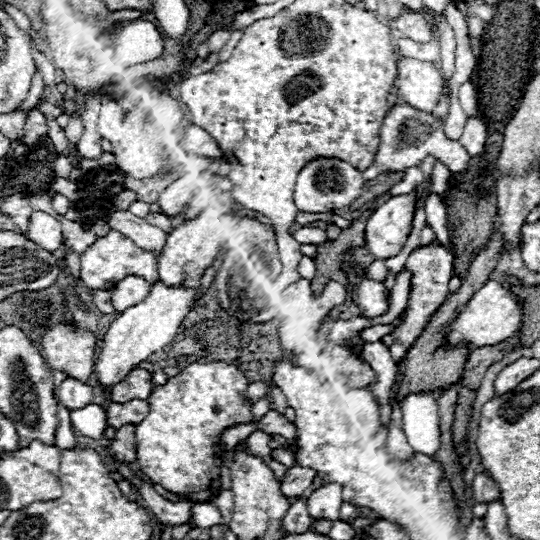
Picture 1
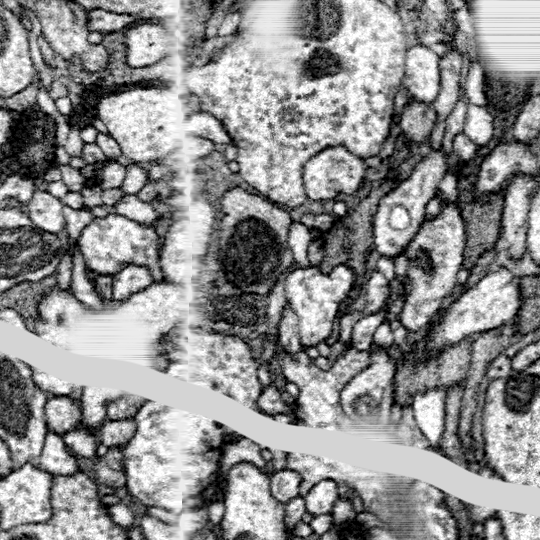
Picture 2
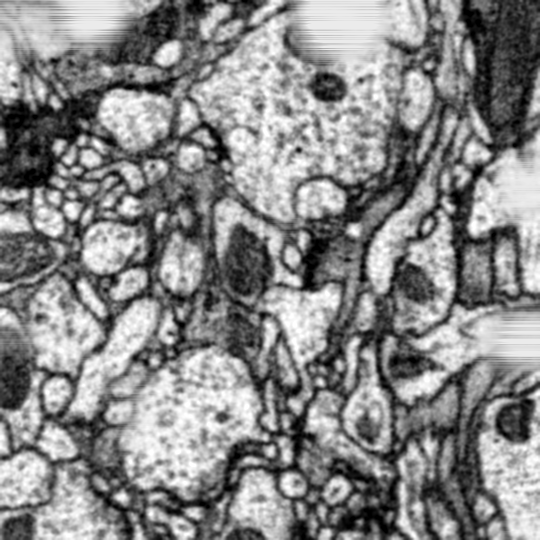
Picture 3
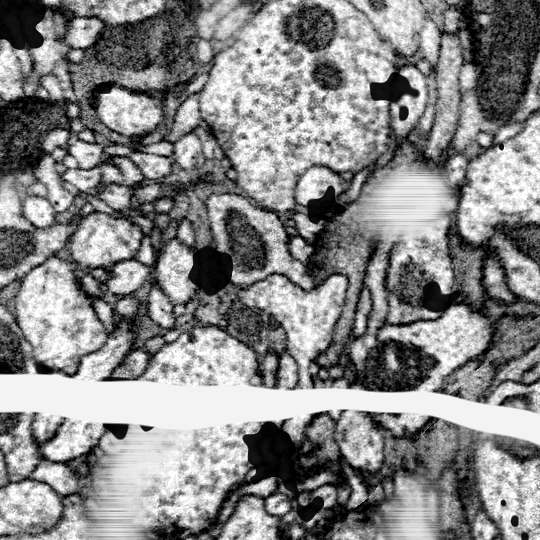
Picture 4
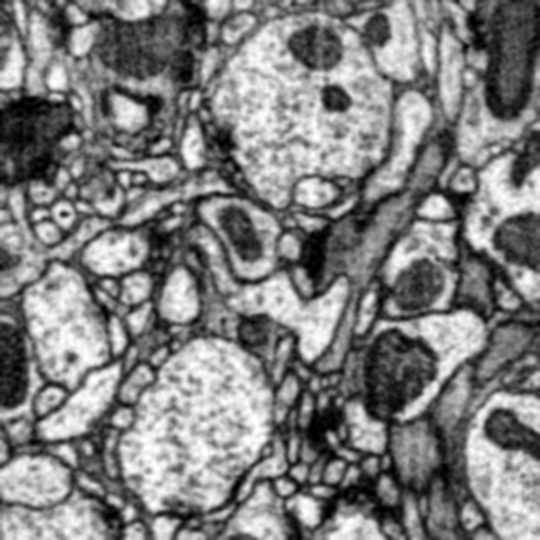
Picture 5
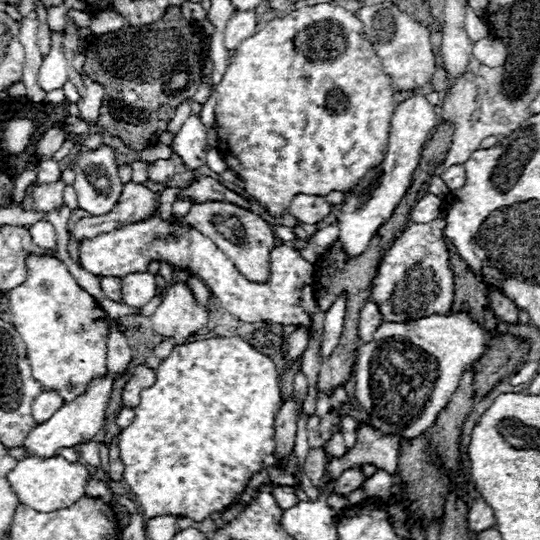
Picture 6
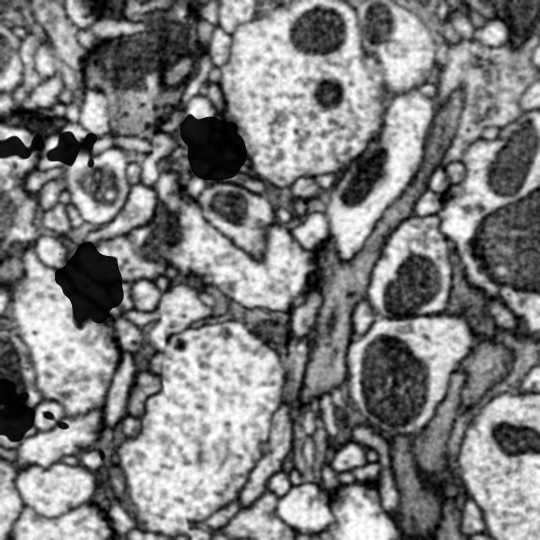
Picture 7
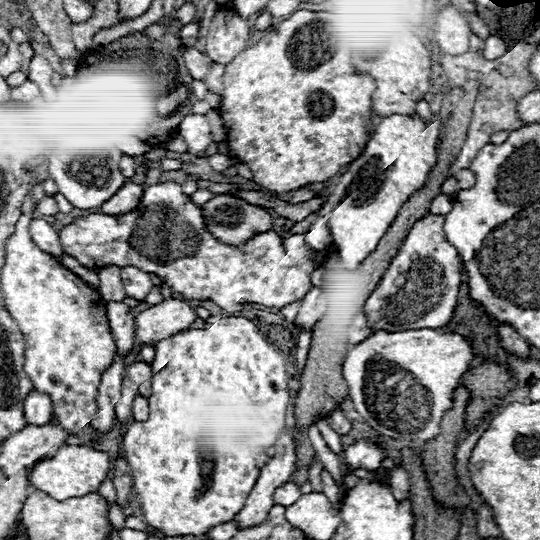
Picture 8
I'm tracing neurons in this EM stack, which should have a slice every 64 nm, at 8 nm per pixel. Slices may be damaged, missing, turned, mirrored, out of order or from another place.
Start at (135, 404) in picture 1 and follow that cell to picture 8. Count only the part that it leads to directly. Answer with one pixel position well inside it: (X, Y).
(140, 408)

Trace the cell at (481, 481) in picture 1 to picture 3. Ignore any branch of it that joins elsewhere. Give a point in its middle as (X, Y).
(484, 507)

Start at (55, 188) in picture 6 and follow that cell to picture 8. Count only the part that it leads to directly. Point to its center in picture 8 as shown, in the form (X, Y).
(48, 207)

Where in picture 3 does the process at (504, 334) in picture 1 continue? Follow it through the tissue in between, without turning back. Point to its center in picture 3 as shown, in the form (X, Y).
(414, 367)

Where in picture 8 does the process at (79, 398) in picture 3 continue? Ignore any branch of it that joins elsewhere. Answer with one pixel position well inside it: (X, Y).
(28, 450)

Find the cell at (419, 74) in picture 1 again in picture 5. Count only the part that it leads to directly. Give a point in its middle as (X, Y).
(413, 116)

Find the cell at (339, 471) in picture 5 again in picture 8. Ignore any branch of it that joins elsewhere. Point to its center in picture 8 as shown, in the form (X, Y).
(365, 454)

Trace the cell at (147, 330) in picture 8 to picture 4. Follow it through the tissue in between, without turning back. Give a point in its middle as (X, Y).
(178, 265)

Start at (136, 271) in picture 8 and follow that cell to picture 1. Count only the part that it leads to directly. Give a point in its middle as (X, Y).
(134, 288)

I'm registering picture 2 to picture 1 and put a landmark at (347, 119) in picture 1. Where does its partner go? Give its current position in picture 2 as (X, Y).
(355, 102)

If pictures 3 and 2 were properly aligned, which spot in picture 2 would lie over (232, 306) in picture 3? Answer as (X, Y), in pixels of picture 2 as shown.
(240, 289)

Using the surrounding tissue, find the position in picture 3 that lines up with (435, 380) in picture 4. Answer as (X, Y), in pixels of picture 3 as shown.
(441, 383)

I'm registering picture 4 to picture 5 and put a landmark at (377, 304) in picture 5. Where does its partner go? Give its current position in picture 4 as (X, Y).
(374, 308)

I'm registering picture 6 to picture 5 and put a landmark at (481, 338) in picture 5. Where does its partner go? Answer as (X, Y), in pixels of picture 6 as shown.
(484, 340)

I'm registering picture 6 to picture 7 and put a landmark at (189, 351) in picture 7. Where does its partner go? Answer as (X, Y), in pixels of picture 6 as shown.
(190, 362)

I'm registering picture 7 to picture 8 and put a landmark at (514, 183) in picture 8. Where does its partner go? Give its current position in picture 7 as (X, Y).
(505, 179)

